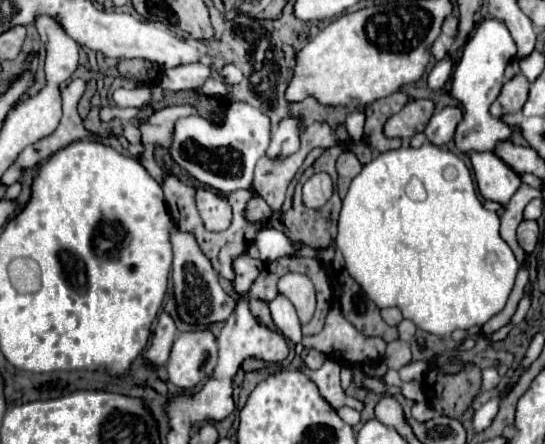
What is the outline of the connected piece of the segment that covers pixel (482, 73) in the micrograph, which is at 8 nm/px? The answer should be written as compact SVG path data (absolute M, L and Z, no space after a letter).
M496 18L484 20L468 38L462 58L452 74L452 88L450 88L452 98L462 102L462 106L464 106L464 118L458 124L456 134L454 134L454 142L456 142L458 150L462 150L462 152L494 150L496 142L510 138L512 128L488 112L488 98L486 96L496 98L496 92L502 90L504 68L514 56L516 56L516 44L508 32L508 28L504 26L504 22L500 22Z

